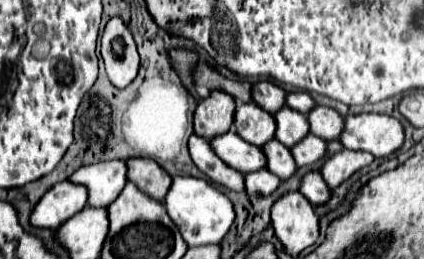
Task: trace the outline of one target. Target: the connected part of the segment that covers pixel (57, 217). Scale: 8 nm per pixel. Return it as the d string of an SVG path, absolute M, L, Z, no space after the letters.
M63 181L41 197L29 217L29 223L41 229L57 229L71 215L79 213L85 203L87 189L83 189L81 185L71 185L71 181Z

